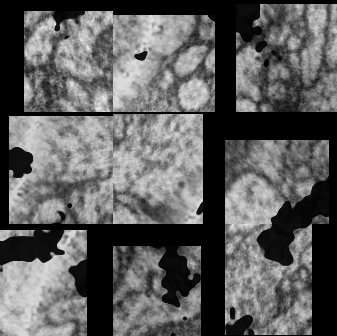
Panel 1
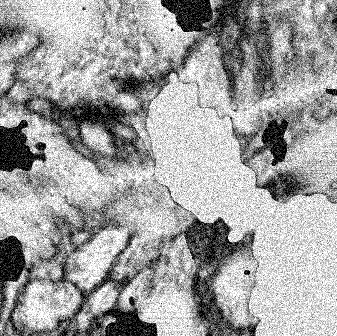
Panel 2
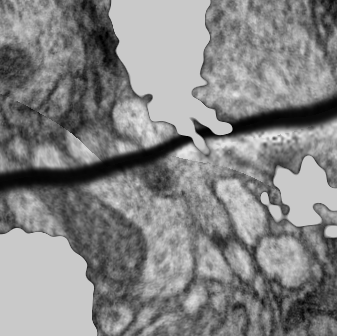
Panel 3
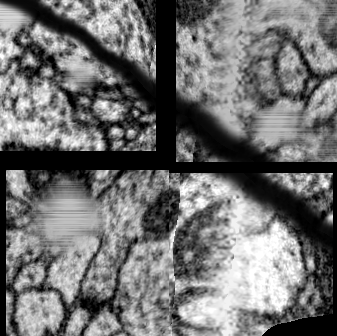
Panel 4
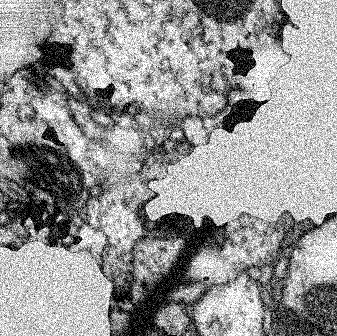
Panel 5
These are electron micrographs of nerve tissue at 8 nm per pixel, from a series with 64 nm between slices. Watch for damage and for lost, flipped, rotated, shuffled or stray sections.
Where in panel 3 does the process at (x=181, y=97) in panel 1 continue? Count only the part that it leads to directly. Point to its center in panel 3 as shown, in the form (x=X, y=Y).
(x=220, y=302)

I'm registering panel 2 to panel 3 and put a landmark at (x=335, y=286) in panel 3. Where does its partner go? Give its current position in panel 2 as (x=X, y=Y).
(x=1, y=330)

